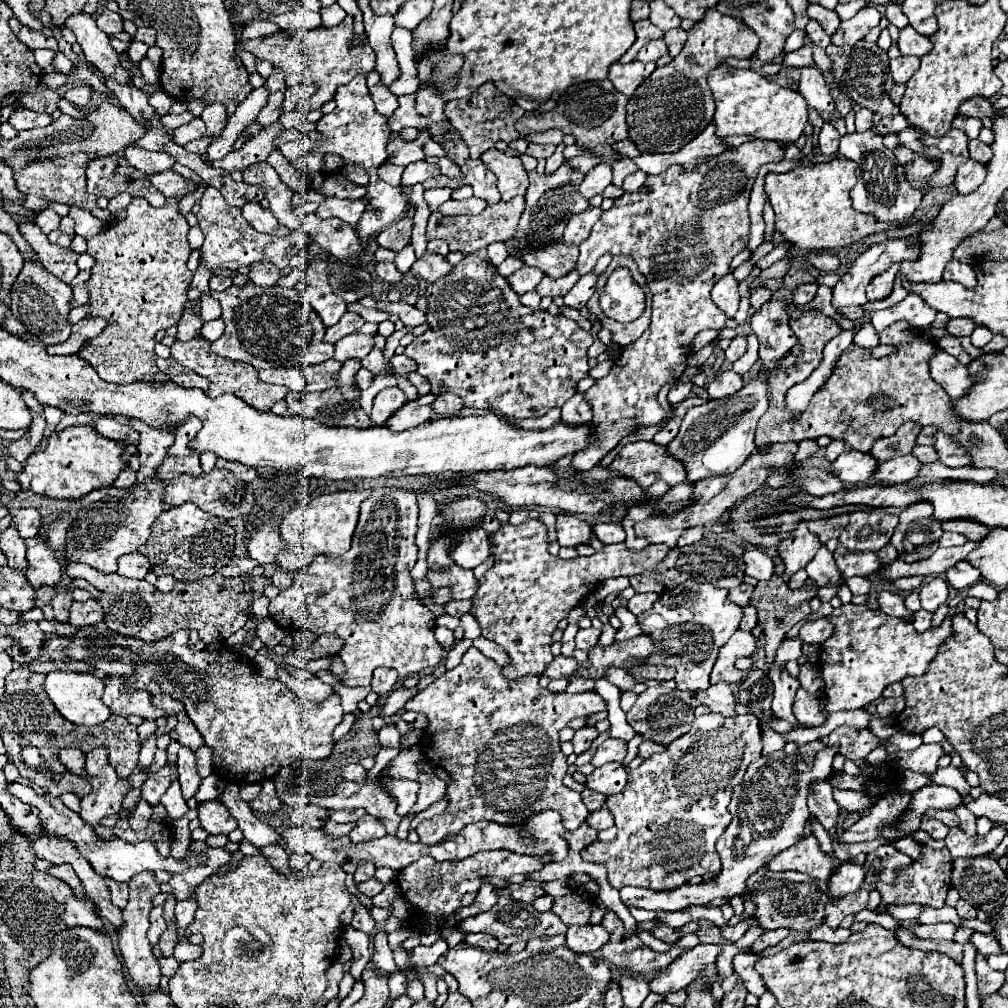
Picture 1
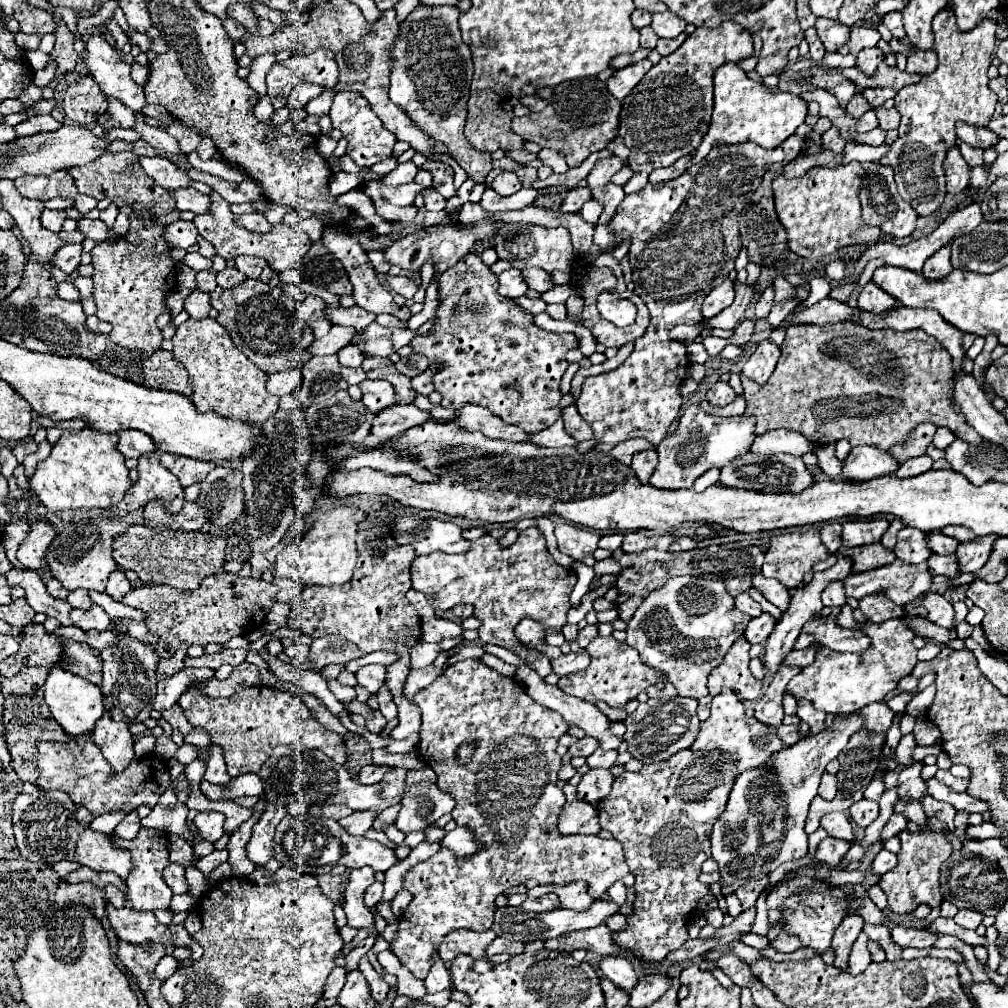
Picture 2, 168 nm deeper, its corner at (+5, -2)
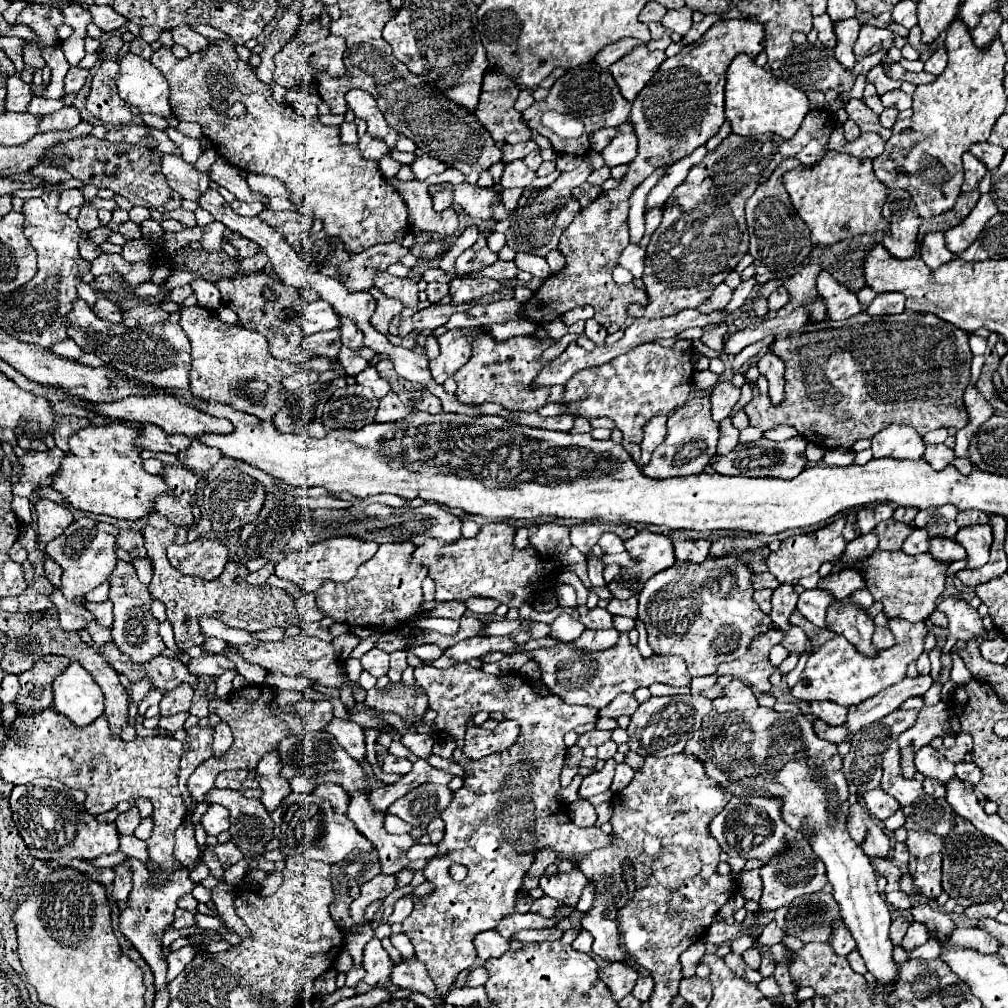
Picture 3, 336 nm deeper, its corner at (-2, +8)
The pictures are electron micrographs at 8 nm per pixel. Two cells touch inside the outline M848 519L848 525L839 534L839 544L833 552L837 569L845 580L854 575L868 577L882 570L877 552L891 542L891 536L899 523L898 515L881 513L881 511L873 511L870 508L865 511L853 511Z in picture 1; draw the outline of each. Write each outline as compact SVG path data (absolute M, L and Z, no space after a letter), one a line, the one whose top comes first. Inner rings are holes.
M865 509L849 514L849 522L839 534L839 544L852 552L877 553L891 542L899 523L898 515Z
M837 544L833 556L837 569L841 577L845 580L852 578L854 575L868 577L872 573L882 570L882 565L877 553L847 551L846 547Z

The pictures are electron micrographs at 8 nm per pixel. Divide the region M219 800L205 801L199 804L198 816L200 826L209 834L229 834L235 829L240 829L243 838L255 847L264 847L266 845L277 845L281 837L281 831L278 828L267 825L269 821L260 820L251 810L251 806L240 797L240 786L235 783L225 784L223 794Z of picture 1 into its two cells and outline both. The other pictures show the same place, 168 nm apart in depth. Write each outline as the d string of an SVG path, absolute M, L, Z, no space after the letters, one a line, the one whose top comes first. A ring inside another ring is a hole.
M235 783L225 784L223 794L220 796L229 813L238 823L238 829L243 833L243 838L255 847L277 845L281 837L278 828L267 825L269 821L260 820L251 810L251 806L240 797L240 786Z
M219 800L205 801L198 807L200 826L209 834L229 834L238 829L238 823Z

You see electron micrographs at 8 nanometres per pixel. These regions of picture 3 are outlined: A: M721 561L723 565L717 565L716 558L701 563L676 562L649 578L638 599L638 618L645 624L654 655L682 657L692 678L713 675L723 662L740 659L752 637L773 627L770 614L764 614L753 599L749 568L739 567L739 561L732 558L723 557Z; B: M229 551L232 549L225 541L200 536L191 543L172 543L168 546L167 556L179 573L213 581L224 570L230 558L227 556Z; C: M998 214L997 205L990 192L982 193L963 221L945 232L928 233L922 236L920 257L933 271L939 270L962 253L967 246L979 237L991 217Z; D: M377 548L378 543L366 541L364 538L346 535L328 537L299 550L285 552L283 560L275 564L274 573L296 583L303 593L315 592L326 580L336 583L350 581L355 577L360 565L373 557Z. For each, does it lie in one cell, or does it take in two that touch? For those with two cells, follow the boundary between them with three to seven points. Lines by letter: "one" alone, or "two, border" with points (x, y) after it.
A: one
B: one
C: two, border (943, 232), (942, 235), (946, 246), (956, 256)
D: one

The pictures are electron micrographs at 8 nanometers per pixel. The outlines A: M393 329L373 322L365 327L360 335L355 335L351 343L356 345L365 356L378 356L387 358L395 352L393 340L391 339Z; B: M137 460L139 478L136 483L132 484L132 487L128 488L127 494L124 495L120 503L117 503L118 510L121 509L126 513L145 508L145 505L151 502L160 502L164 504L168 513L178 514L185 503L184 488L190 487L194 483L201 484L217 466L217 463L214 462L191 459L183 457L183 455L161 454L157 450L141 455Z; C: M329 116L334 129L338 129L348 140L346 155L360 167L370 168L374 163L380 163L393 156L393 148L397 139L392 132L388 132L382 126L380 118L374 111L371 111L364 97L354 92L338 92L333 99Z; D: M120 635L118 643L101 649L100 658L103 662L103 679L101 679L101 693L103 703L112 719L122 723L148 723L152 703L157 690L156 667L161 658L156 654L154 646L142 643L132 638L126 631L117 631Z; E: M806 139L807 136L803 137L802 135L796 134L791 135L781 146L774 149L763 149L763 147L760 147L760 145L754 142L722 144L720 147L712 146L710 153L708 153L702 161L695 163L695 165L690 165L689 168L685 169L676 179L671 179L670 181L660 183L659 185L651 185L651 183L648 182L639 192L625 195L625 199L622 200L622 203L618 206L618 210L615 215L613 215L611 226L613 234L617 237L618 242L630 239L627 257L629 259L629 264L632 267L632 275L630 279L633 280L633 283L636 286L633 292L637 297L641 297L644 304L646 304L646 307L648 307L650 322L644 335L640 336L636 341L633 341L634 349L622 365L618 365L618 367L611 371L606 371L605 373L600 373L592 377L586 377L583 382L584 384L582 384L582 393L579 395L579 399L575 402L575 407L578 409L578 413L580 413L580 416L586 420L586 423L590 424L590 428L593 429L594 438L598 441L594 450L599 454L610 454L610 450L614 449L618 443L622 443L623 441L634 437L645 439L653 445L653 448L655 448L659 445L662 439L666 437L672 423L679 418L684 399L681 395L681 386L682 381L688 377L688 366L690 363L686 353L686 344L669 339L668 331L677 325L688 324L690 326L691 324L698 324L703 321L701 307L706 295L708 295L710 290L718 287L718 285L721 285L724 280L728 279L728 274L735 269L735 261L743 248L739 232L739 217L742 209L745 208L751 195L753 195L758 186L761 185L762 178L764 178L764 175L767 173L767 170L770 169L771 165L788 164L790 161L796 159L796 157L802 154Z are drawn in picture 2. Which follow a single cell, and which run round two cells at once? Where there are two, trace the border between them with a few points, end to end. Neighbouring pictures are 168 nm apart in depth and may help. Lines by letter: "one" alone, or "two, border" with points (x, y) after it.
A: one
B: two, border (161, 454), (161, 464), (179, 480), (183, 488)
C: one
D: one
E: one

